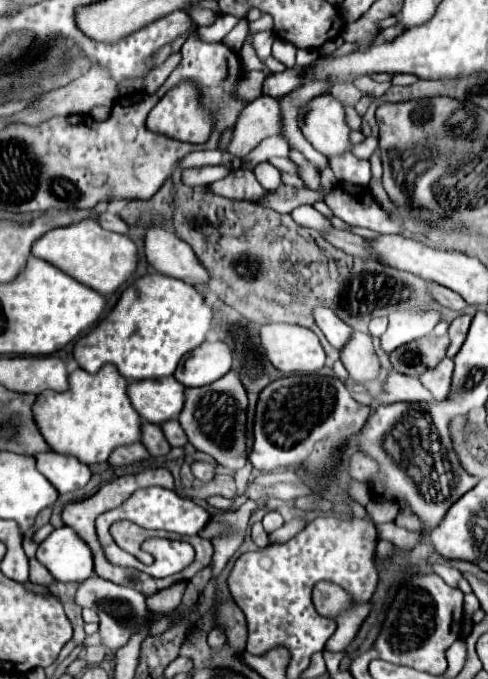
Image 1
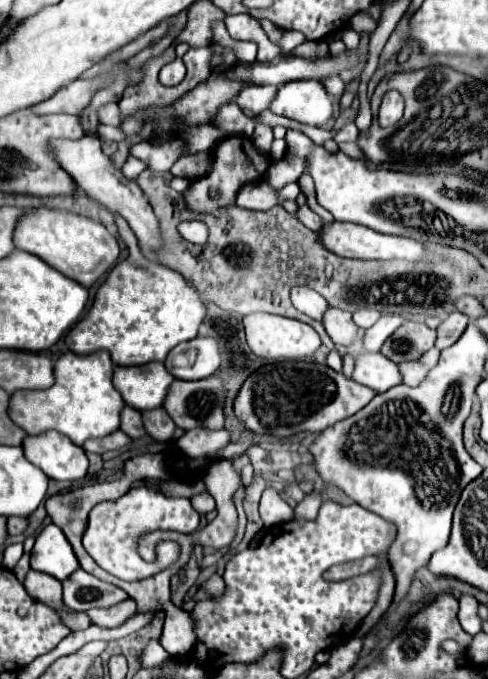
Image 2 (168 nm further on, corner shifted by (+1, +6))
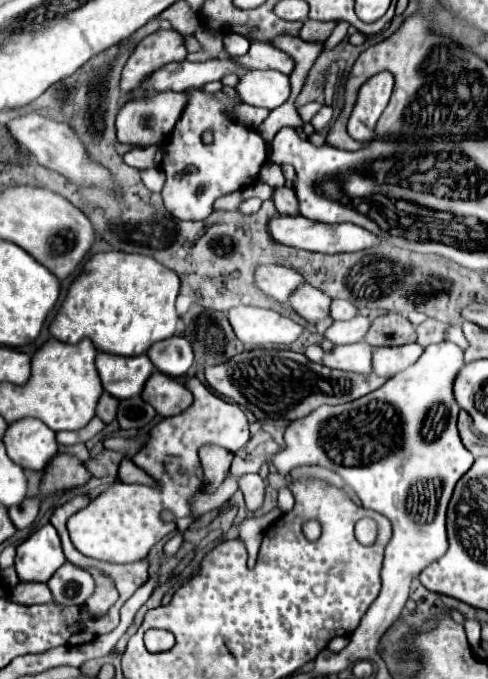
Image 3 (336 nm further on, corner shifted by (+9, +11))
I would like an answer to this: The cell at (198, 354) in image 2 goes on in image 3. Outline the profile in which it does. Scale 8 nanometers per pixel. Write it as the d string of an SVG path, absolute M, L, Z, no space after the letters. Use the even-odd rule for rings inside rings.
M172 336L166 340L160 340L158 344L152 344L152 348L146 352L154 368L158 368L166 376L186 376L188 368L194 362L192 346L182 336Z

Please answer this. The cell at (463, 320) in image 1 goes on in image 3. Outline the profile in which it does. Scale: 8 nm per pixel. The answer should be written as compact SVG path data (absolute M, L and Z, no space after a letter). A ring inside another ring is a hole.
M428 318L426 322L422 322L422 324L416 326L416 334L418 334L416 342L418 342L422 348L426 348L426 346L430 346L430 344L442 342L442 340L444 340L444 330L446 330L446 326L448 326L448 324L442 324L442 322L438 322L438 320Z

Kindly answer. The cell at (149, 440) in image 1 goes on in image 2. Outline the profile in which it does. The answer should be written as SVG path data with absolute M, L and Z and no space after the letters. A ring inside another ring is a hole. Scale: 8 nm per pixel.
M124 407L120 429L122 429L128 437L132 437L132 439L140 439L140 437L148 435L146 429L144 429L144 423L142 423L142 415L140 415L136 409L132 409L132 407Z

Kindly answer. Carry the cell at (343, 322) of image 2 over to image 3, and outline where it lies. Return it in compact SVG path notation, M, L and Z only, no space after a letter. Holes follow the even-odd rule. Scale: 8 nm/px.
M308 282L300 284L292 296L290 296L290 306L308 322L318 322L322 318L328 318L328 308L330 308L330 298L324 292L318 292L312 288Z

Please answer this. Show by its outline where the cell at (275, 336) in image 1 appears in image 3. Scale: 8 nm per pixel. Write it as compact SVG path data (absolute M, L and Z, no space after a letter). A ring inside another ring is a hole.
M236 306L228 310L228 320L238 340L254 348L274 348L274 344L292 344L304 330L292 318L282 316L276 310L256 306Z

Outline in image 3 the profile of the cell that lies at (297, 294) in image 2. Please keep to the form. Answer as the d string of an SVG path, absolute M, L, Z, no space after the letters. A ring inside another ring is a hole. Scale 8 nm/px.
M264 264L254 270L254 284L260 288L264 294L276 298L278 302L288 302L290 292L304 282L298 272L292 268L284 268L278 264Z

